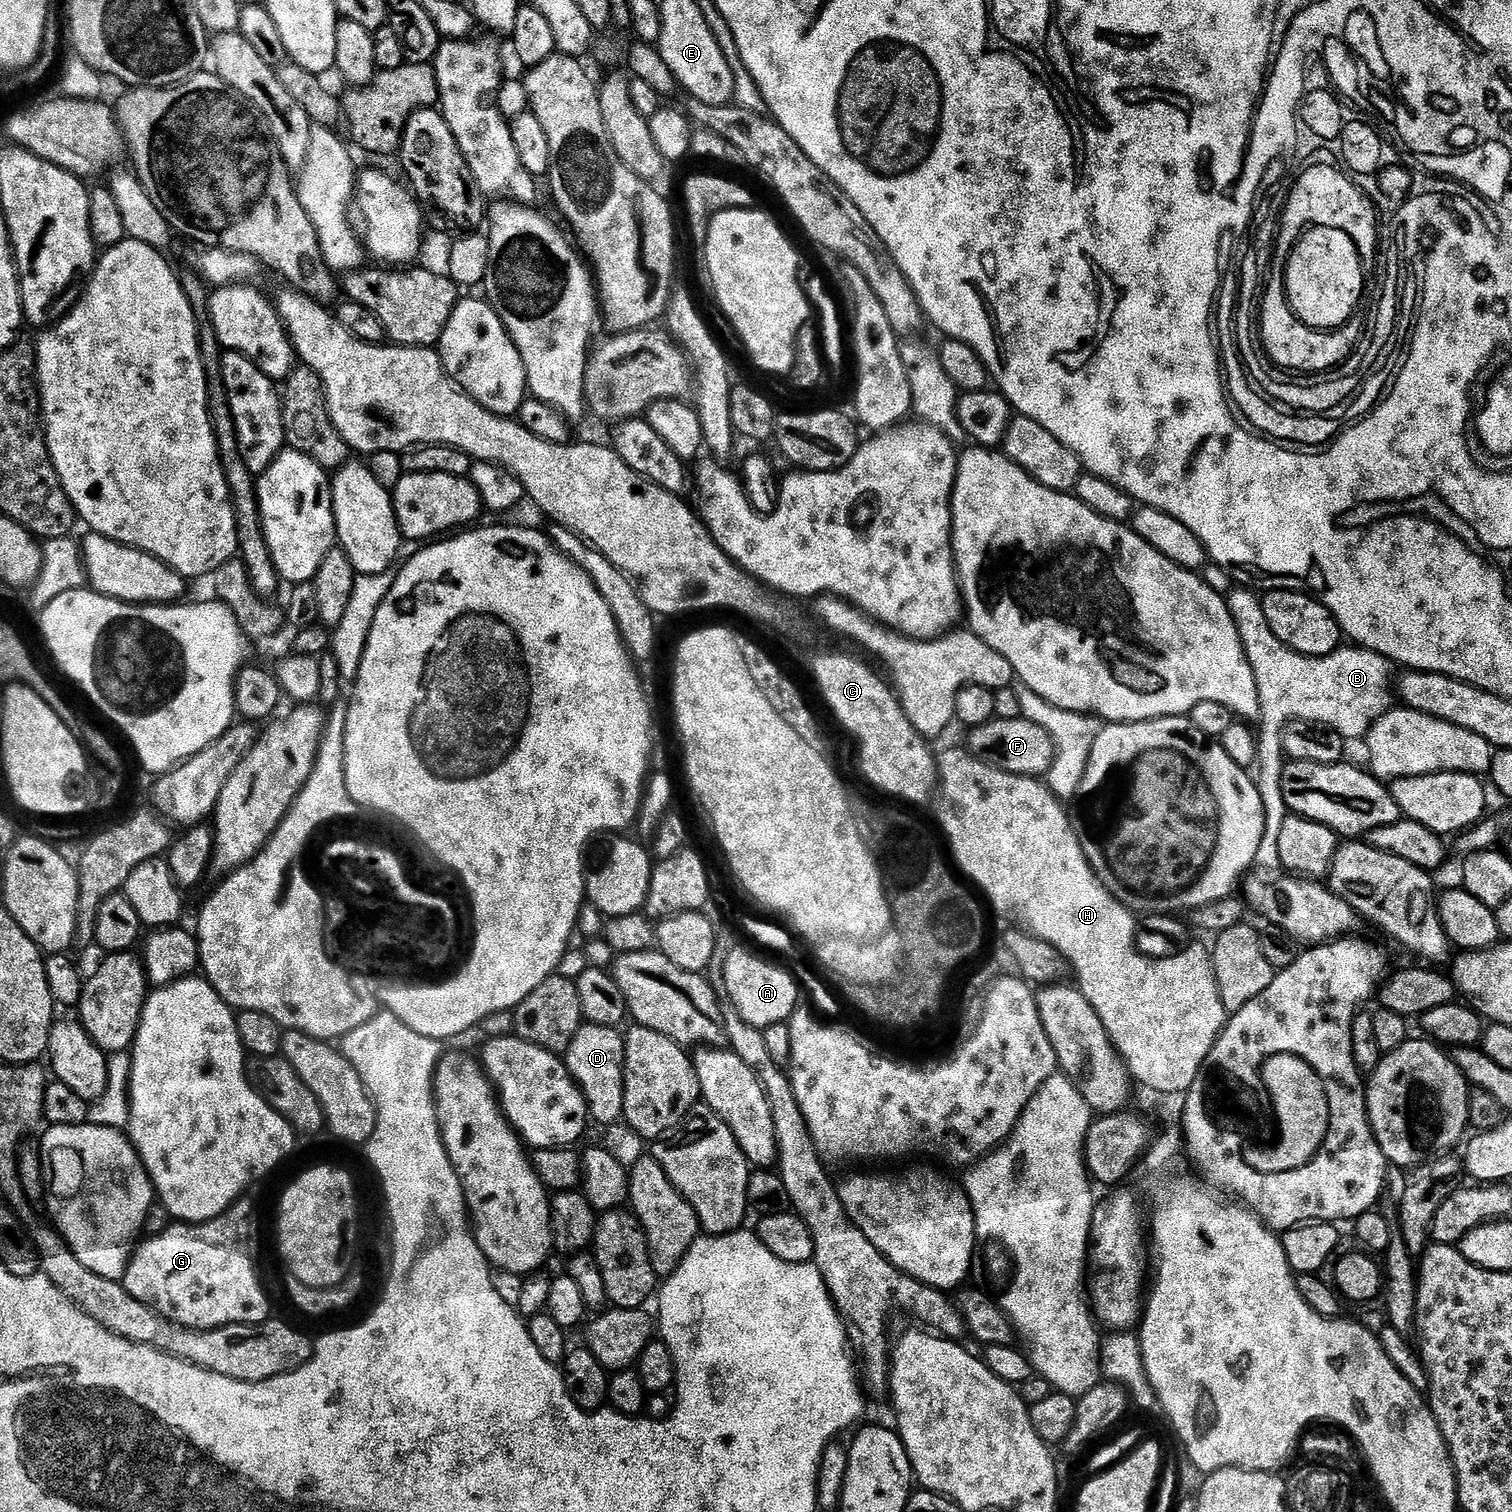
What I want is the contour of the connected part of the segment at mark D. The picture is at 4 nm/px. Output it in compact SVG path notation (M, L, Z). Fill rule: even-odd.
M585 1023L570 1042L566 1063L588 1103L589 1117L600 1124L619 1121L624 1114L624 1036L615 1027Z

